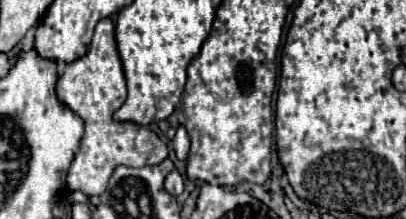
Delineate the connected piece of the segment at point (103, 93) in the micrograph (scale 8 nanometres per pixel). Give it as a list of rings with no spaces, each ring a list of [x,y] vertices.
[[[102,18],[98,22],[86,56],[66,64],[64,74],[58,78],[56,92],[60,102],[64,102],[72,112],[76,112],[86,124],[80,150],[66,176],[66,184],[70,190],[82,190],[88,196],[102,194],[116,166],[160,164],[168,156],[168,146],[152,130],[132,122],[114,122],[112,118],[112,114],[126,100],[126,78],[116,50],[114,24],[110,18]]]

